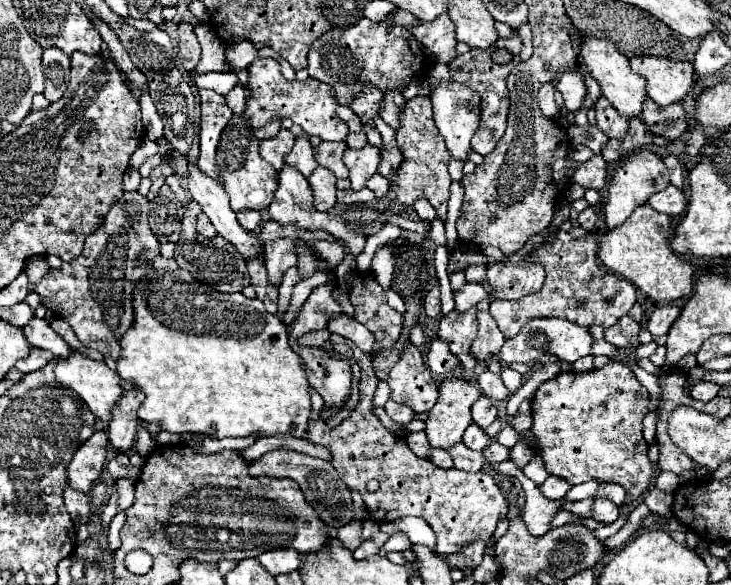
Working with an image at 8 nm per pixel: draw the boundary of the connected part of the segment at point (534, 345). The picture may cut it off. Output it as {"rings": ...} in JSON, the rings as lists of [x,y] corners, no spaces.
{"rings":[[[534,318],[534,320],[528,320],[526,326],[522,326],[518,336],[504,342],[504,346],[500,348],[500,358],[506,364],[530,362],[538,358],[538,348],[540,348],[544,354],[552,354],[562,362],[576,362],[578,358],[590,354],[590,344],[592,344],[590,332],[574,322],[568,322],[562,318]]]}

